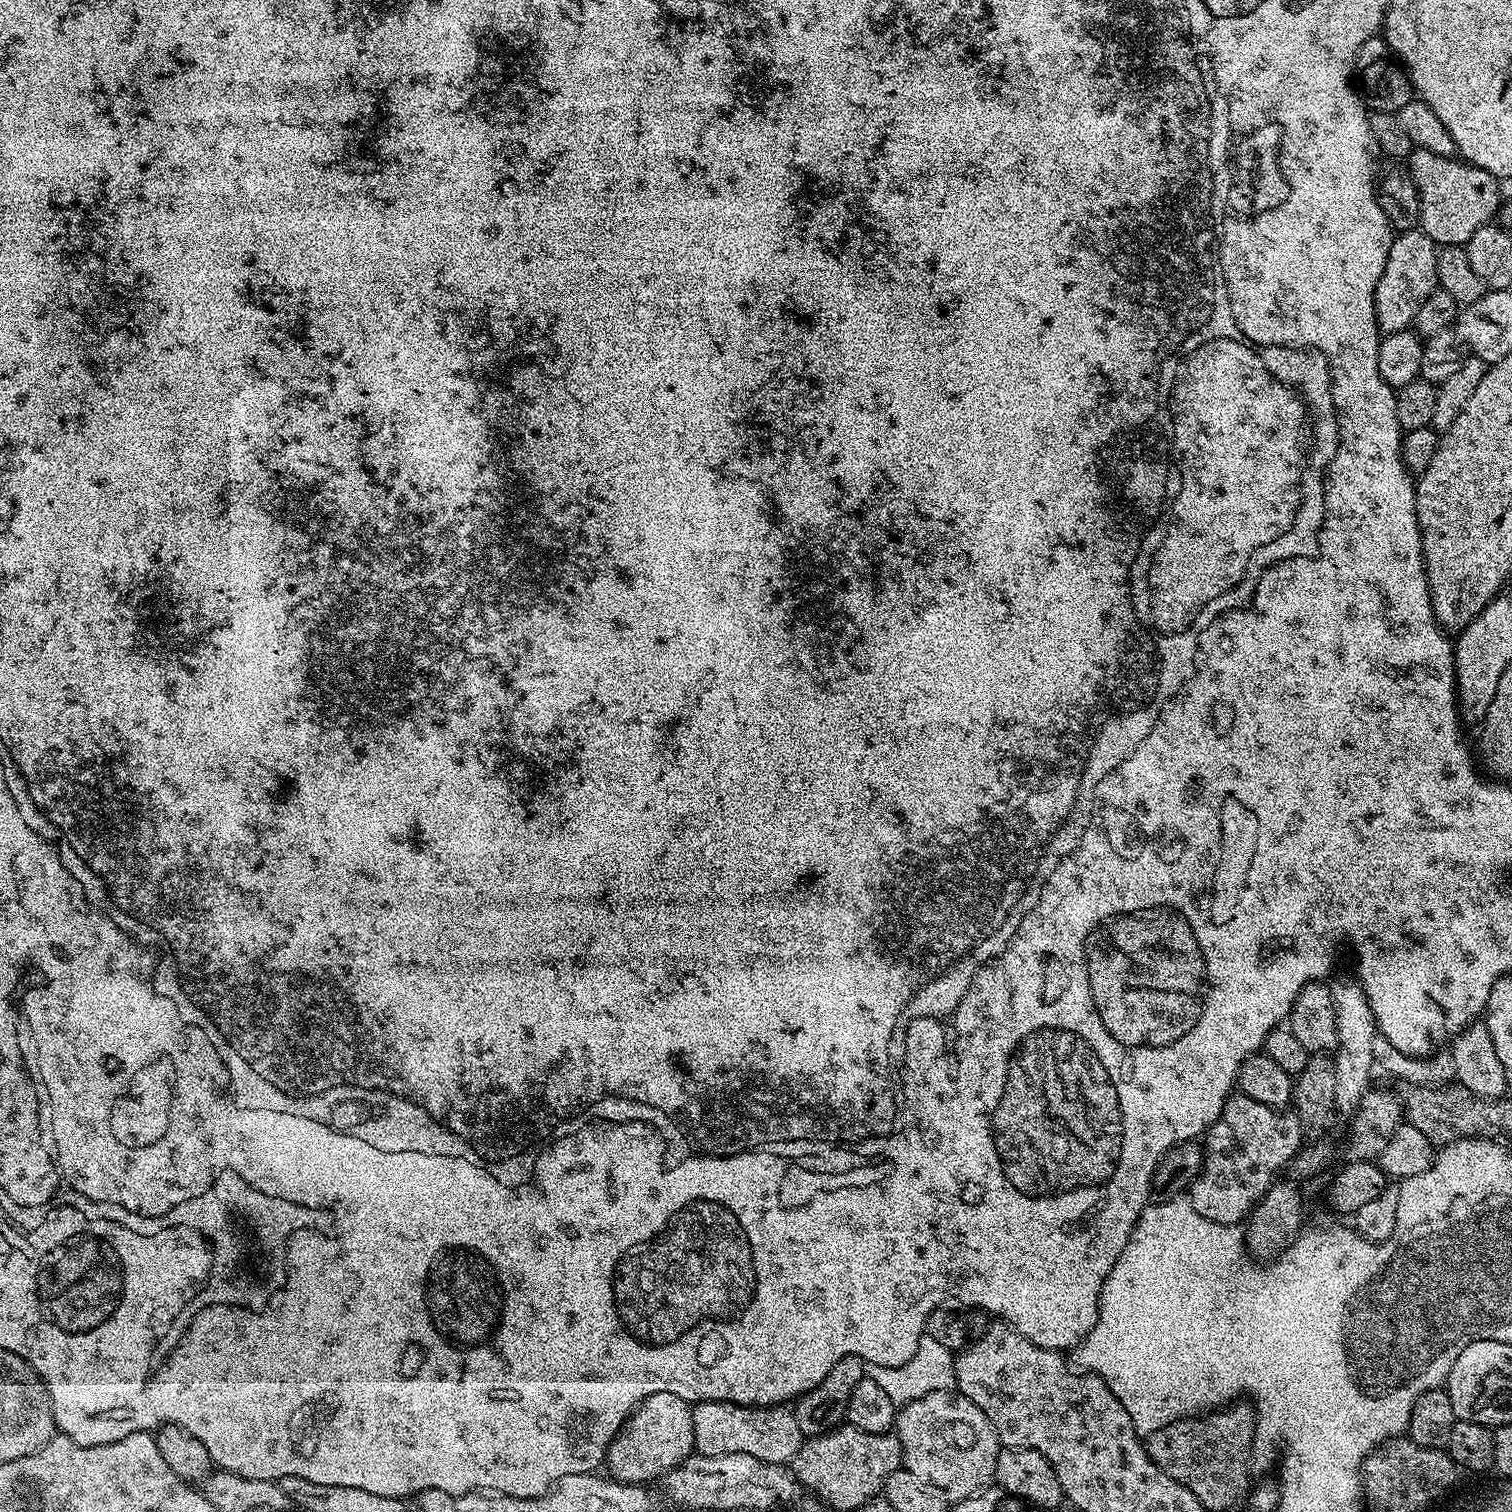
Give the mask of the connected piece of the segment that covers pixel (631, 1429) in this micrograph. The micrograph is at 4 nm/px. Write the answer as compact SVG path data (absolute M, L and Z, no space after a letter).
M654 1394L634 1409L628 1421L620 1427L610 1442L606 1457L606 1472L621 1484L647 1485L647 1480L667 1477L671 1468L693 1455L694 1442L693 1405L678 1398L678 1394Z

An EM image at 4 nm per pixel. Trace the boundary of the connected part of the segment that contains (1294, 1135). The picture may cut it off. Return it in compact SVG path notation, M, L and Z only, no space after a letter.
M1233 1095L1224 1113L1202 1137L1204 1167L1190 1189L1194 1210L1202 1218L1210 1218L1210 1222L1239 1225L1277 1183L1276 1175L1295 1160L1303 1140L1304 1132L1295 1111L1262 1106L1254 1098Z

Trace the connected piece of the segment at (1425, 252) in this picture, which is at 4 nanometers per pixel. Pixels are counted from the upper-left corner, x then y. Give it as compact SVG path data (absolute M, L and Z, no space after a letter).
M1419 230L1401 232L1393 239L1390 258L1386 262L1386 270L1382 270L1382 278L1378 278L1374 296L1376 321L1381 333L1406 332L1413 327L1418 306L1422 306L1422 302L1426 302L1426 298L1430 298L1438 286L1437 251L1437 244Z

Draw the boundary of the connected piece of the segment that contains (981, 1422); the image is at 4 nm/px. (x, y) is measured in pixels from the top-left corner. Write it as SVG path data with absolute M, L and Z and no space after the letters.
M959 1391L931 1392L926 1398L903 1405L896 1413L894 1433L901 1442L902 1467L942 1490L949 1501L976 1496L996 1479L1000 1440L990 1418Z

